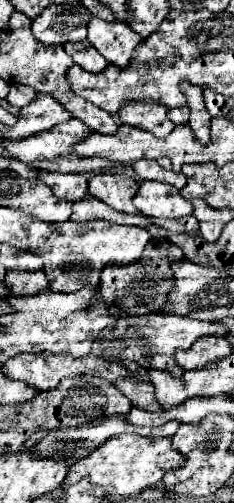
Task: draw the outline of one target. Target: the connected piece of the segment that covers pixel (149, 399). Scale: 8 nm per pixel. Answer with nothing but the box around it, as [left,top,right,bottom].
[115,378,163,412]

